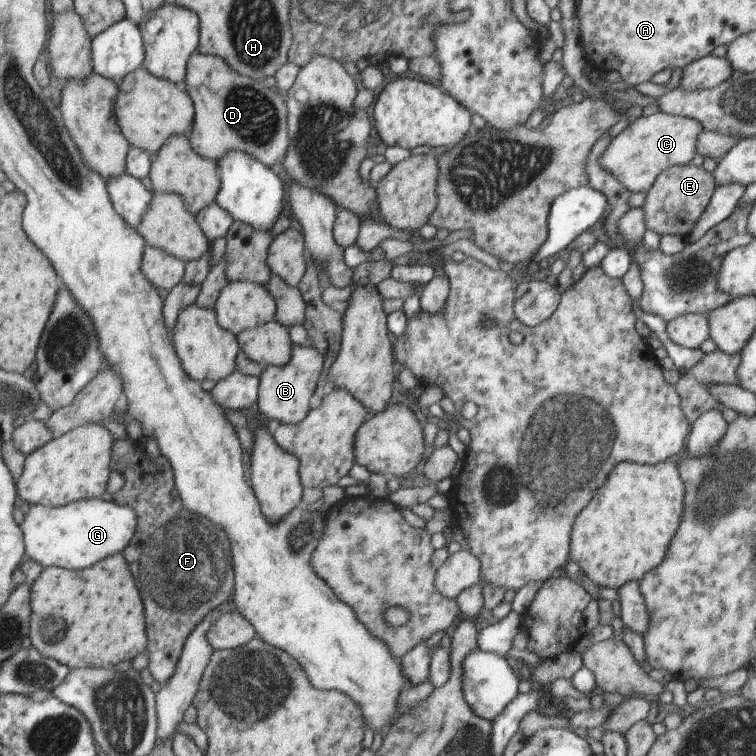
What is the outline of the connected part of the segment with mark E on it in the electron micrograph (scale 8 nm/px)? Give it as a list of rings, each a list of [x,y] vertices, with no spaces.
[[[700,162],[686,166],[671,166],[668,170],[664,170],[646,193],[643,206],[646,228],[654,230],[660,236],[676,234],[686,239],[694,228],[694,222],[706,210],[706,204],[710,202],[717,185],[713,174],[708,173]]]

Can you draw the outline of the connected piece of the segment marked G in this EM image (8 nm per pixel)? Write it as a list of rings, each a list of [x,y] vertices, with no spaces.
[[[104,498],[86,499],[60,507],[32,505],[22,524],[27,556],[42,566],[86,570],[98,562],[124,553],[139,530],[139,511]]]

